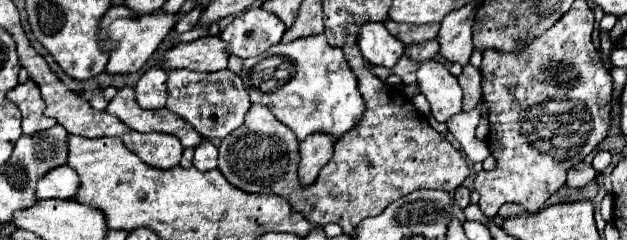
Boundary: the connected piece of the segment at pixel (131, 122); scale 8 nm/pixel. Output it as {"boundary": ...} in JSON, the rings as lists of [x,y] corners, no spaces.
{"boundary":[[[128,86],[118,90],[114,100],[110,100],[106,112],[118,116],[128,128],[136,132],[172,134],[182,142],[184,148],[196,148],[202,140],[202,136],[186,120],[182,120],[174,112],[168,112],[166,108],[156,110],[156,112],[142,110],[134,100],[134,90]]]}

